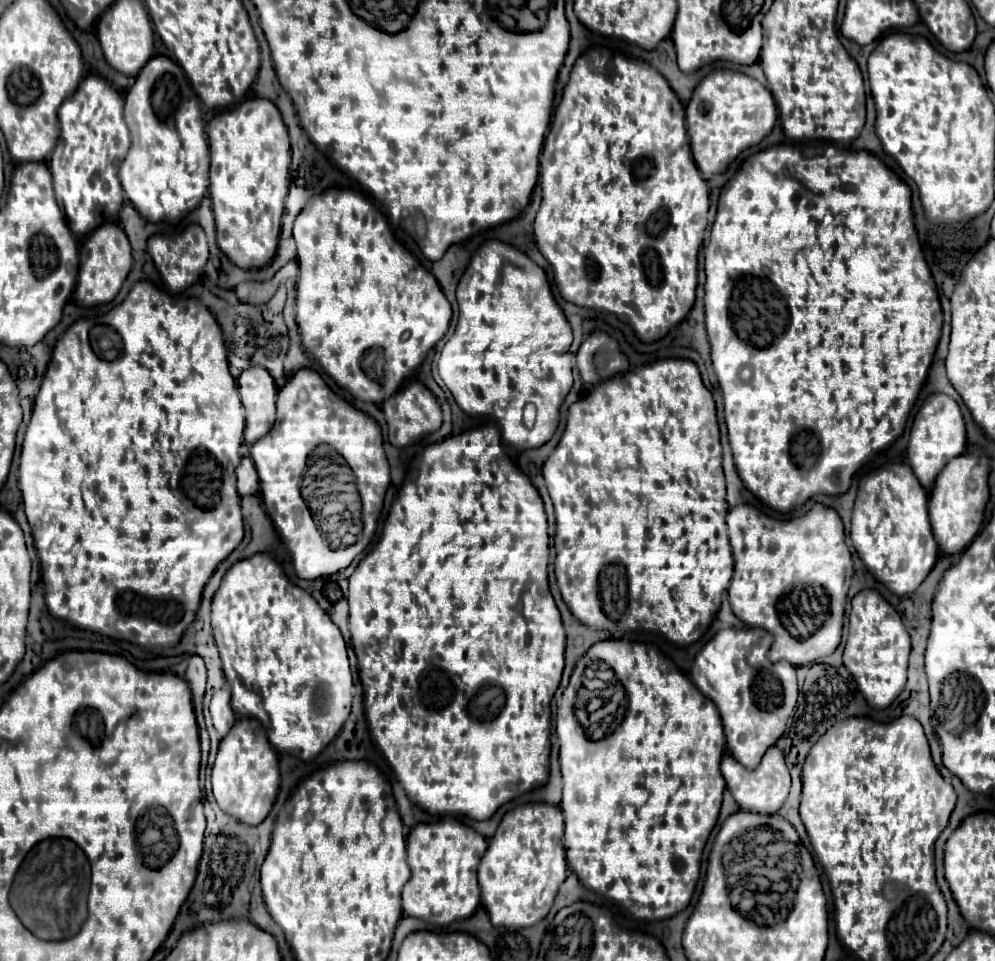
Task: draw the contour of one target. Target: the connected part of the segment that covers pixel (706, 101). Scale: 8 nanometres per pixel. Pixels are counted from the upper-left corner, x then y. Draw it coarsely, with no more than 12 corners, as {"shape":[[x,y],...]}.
{"shape":[[706,75],[686,107],[700,173],[724,173],[772,131],[756,79]]}

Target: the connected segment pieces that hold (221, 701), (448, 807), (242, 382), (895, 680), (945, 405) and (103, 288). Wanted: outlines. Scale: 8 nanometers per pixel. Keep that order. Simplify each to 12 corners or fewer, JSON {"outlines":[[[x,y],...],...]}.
{"outlines":[[[218,689],[210,703],[216,731],[224,737],[236,721],[230,689]],[[494,423],[426,446],[350,575],[412,803],[546,785],[566,633]],[[268,369],[238,377],[246,409],[244,439],[254,443],[274,425],[278,389]],[[876,591],[852,599],[844,665],[872,707],[906,685],[910,635]],[[930,395],[914,417],[908,463],[930,491],[966,451],[958,403]],[[118,223],[80,247],[80,305],[112,301],[132,267]]]}

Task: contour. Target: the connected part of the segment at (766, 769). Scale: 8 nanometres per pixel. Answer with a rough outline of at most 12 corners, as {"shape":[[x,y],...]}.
{"shape":[[724,753],[722,775],[742,811],[776,813],[788,797],[784,753],[756,769]]}

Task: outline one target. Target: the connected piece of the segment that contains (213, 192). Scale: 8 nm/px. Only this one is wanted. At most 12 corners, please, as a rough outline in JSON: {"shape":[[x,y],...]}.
{"shape":[[270,99],[208,123],[216,241],[272,261],[290,139]]}

